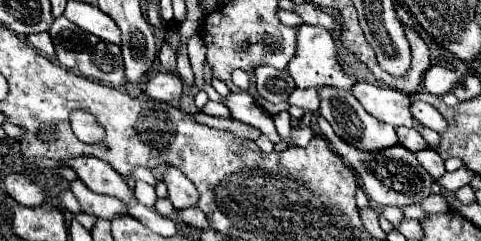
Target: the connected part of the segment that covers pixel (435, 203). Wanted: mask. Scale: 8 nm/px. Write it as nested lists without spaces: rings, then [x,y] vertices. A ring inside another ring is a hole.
[[[431,195],[431,197],[427,197],[427,201],[423,201],[421,207],[423,207],[427,213],[443,213],[443,211],[449,209],[445,197],[441,197],[441,195]]]

